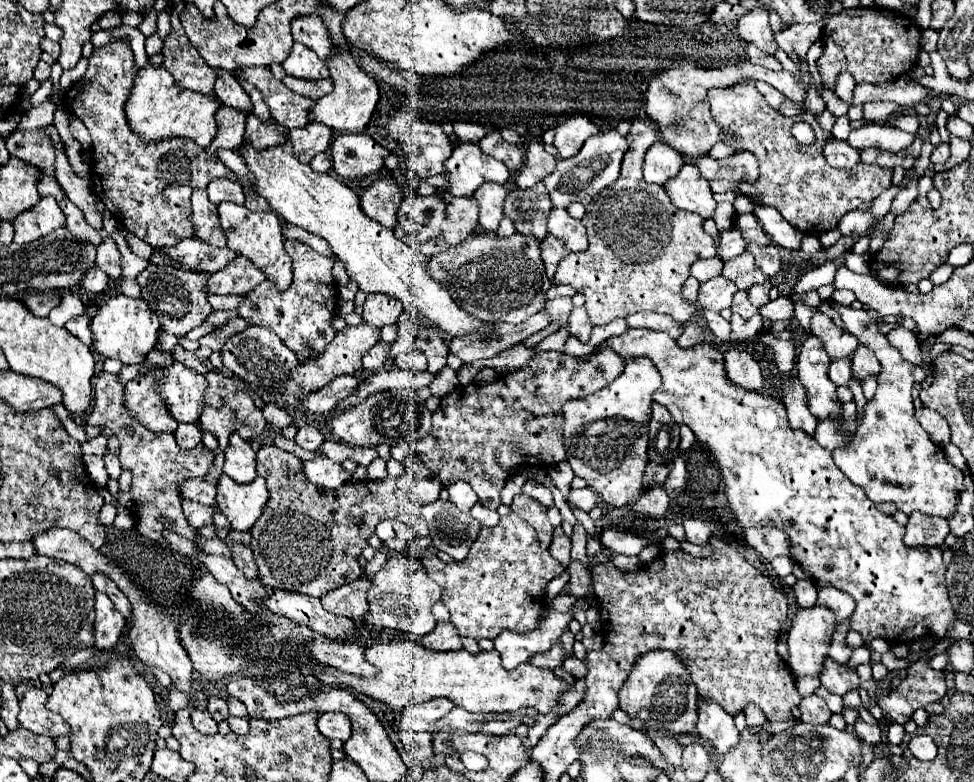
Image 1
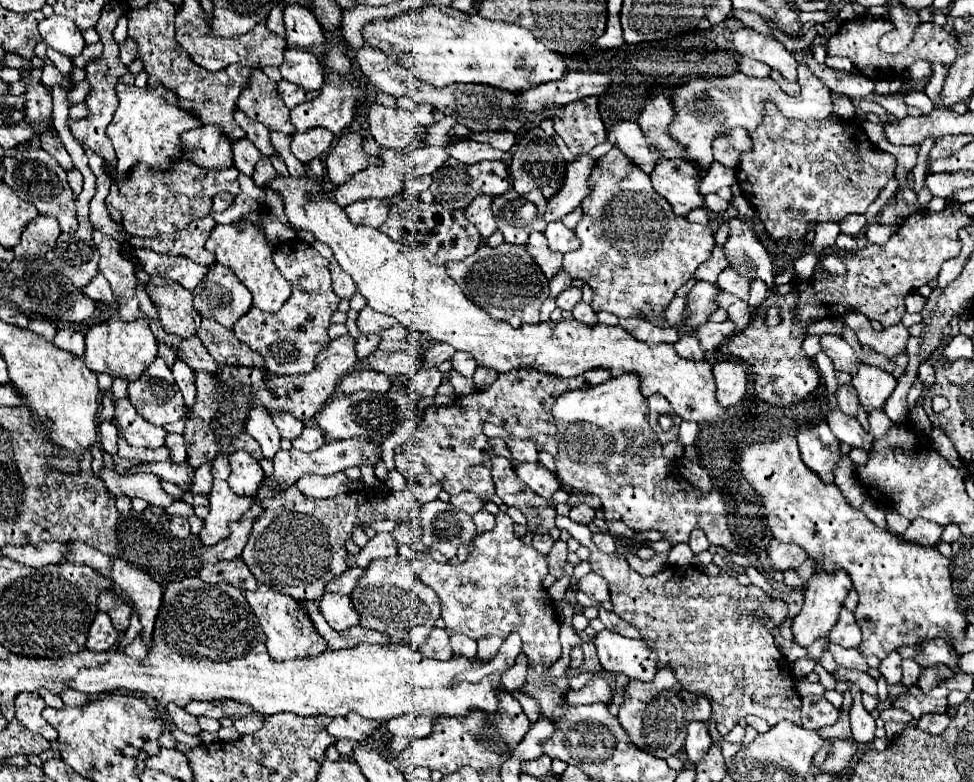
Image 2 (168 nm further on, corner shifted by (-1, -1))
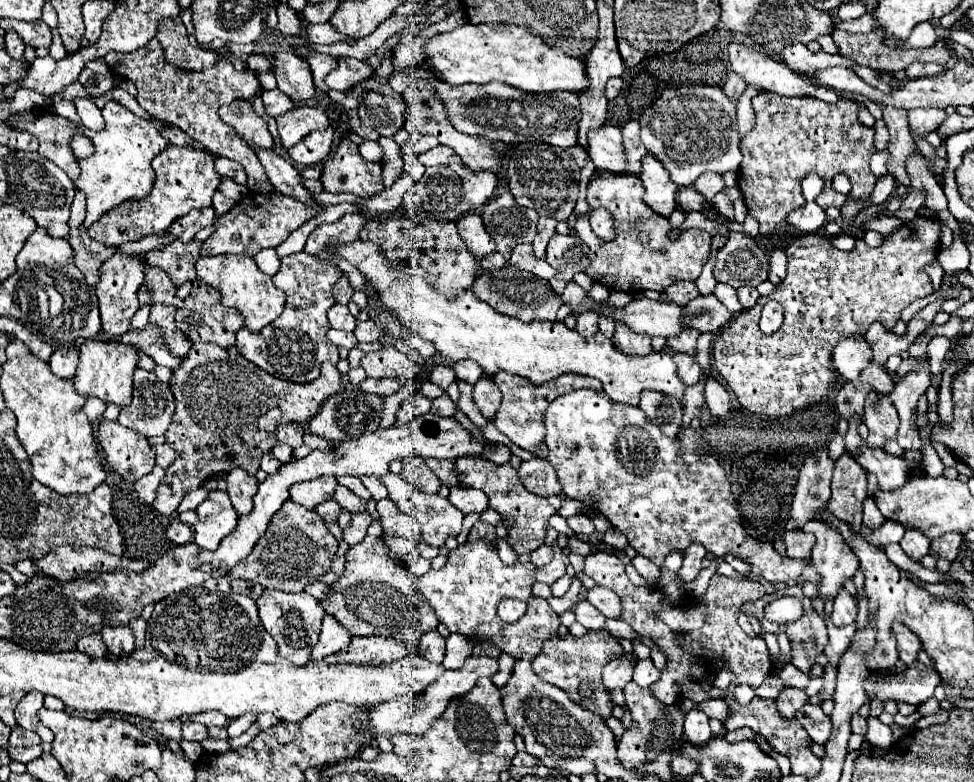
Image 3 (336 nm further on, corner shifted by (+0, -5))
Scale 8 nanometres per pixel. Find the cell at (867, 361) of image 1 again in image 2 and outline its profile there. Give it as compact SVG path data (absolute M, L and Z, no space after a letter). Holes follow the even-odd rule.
M860 363L858 371L852 375L852 385L856 387L860 405L866 411L882 409L886 399L894 391L896 383L898 381L892 377L892 373L884 371L882 367L866 365L866 363Z

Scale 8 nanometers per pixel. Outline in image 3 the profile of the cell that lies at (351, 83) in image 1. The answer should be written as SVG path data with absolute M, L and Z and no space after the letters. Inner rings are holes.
M297 107L281 117L277 117L277 131L283 149L291 149L297 141L307 137L317 129L327 129L329 121L323 109L317 107Z

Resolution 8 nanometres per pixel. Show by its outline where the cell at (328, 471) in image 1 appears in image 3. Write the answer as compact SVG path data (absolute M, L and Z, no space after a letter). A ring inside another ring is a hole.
M319 477L307 483L299 483L291 487L291 501L303 505L305 509L315 509L319 503L331 499L335 487L335 477Z

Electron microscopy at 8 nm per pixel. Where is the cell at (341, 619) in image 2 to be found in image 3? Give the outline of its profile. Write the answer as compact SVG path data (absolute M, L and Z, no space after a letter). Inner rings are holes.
M325 615L323 619L323 629L319 635L319 643L313 647L309 661L317 663L327 655L339 653L341 649L345 649L349 645L351 635L347 633L347 629L343 625L339 625L331 615Z

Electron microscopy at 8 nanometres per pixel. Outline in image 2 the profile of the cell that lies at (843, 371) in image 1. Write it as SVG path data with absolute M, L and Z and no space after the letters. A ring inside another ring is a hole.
M848 383L848 385L842 385L838 389L838 405L840 409L850 415L850 417L856 417L856 407L858 407L858 395L856 395L856 389Z

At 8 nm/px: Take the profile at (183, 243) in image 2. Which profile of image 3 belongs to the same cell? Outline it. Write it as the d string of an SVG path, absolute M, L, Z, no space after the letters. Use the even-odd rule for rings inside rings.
M173 241L163 251L147 253L145 259L151 267L163 269L171 277L171 283L179 287L181 283L195 279L195 261L199 259L199 249L201 243L197 241L191 243Z

